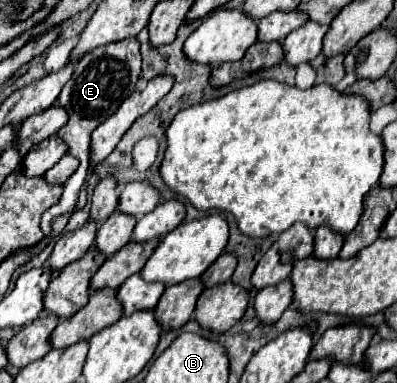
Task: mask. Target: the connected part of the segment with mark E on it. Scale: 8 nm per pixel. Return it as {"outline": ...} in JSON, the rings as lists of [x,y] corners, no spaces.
{"outline":[[[124,38],[112,44],[104,44],[100,48],[94,48],[86,52],[72,74],[72,78],[64,84],[64,90],[60,92],[58,104],[64,106],[70,112],[70,120],[64,128],[60,128],[58,136],[66,140],[70,146],[70,154],[80,160],[78,170],[70,176],[63,184],[64,190],[60,201],[50,210],[42,214],[42,232],[48,236],[50,234],[50,222],[52,218],[74,210],[74,202],[78,198],[78,190],[86,180],[86,170],[88,170],[88,146],[90,146],[90,134],[92,130],[102,124],[106,118],[110,118],[118,106],[134,92],[136,82],[140,78],[140,66],[142,66],[142,56],[140,56],[140,42],[136,38]]]}

